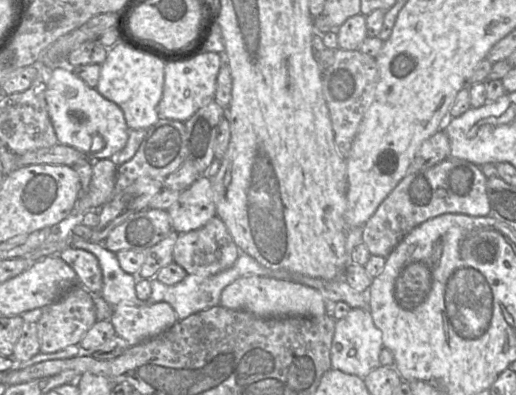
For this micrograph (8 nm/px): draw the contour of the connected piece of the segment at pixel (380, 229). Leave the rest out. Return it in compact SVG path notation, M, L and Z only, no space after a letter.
M453 157L422 171L408 172L363 225L363 243L371 255L386 258L411 230L431 218L446 213L488 216L486 181L476 164Z

